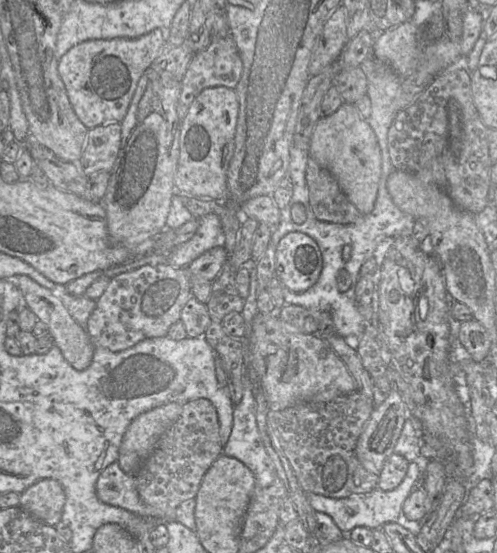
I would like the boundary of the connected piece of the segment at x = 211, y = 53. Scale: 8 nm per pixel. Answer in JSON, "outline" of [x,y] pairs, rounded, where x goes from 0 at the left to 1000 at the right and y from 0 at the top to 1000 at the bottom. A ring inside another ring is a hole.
{"outline":[[[465,63],[427,69],[412,90],[390,98],[364,145],[364,166],[356,186],[356,206],[362,219],[372,212],[384,186],[406,163],[435,156],[471,161],[485,141],[487,127],[489,114]]]}

